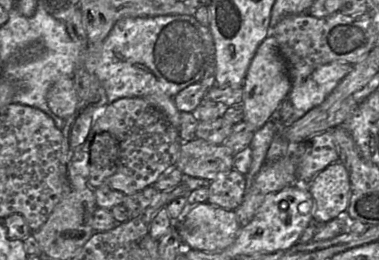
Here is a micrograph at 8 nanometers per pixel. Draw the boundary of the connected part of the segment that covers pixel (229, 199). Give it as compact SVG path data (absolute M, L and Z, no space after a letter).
M232 169L208 185L207 202L227 210L236 210L246 193L245 175Z

